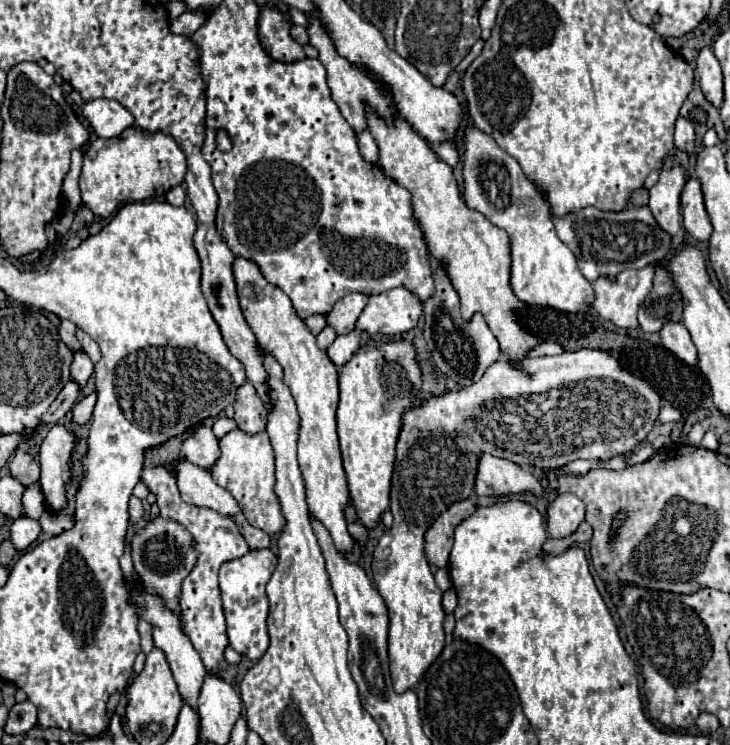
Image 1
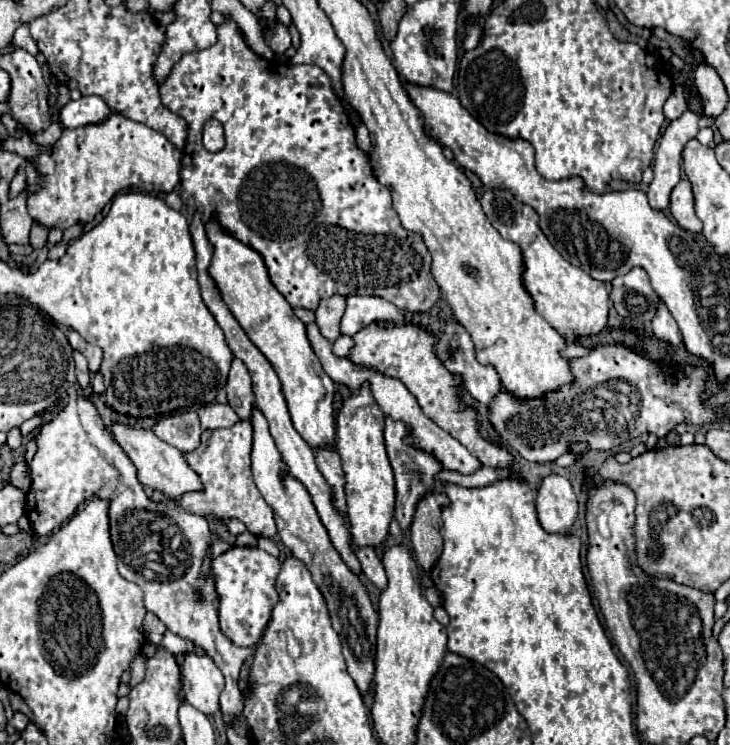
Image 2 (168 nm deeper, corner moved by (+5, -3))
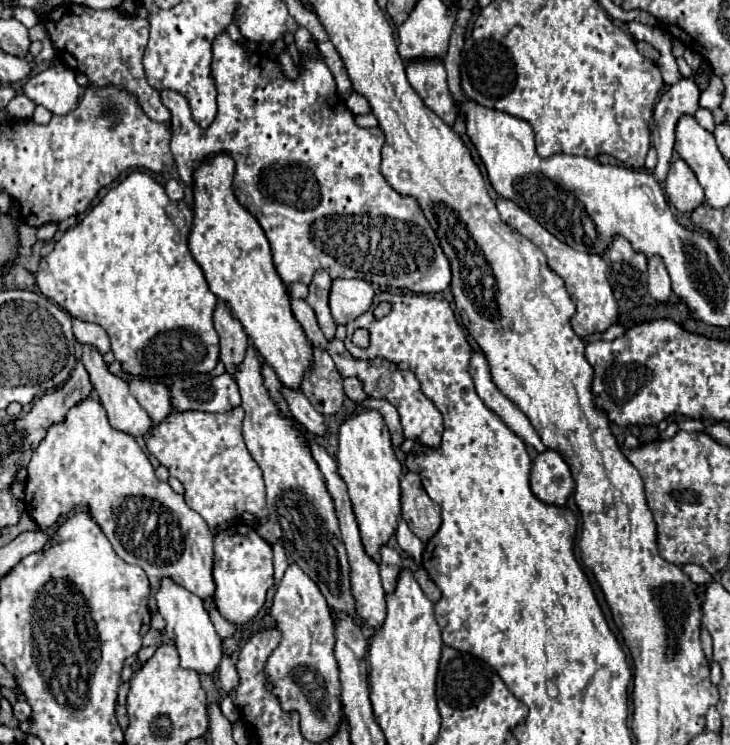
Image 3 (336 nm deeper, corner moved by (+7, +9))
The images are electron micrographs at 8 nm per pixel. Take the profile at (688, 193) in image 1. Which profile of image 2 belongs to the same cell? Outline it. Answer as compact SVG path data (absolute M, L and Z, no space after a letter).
M682 176L682 180L676 184L676 188L672 190L670 196L670 212L676 218L676 222L692 232L692 234L700 234L702 232L702 222L698 220L696 212L694 212L694 198L692 198L692 188L686 176Z

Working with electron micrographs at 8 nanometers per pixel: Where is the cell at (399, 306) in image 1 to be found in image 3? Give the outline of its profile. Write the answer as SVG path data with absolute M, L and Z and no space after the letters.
M336 278L330 286L330 310L336 324L348 324L364 314L374 298L374 290L364 280Z

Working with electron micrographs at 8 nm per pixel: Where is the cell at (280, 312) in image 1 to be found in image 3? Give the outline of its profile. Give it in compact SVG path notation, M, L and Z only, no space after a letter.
M228 152L208 156L194 170L194 220L188 248L204 270L210 290L230 304L264 362L274 368L282 384L298 388L304 372L312 366L312 344L292 314L288 290L274 268L268 238L258 220L236 200L232 178L234 160Z

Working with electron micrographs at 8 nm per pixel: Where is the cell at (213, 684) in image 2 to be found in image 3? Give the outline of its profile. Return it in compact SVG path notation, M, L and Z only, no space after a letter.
M164 578L154 596L158 602L158 612L166 620L166 636L176 644L182 666L204 674L214 674L222 658L222 640L214 630L214 624L204 608L204 602L186 588L180 588L180 584L176 584L172 578Z

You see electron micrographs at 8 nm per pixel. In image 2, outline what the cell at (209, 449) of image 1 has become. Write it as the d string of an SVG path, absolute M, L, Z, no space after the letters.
M192 410L192 412L174 414L158 420L154 426L154 434L164 442L168 442L170 446L178 448L180 452L190 454L200 444L202 428L200 428L198 414Z

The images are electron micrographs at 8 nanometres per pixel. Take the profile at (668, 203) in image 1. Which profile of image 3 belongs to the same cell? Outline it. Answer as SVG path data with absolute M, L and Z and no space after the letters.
M680 78L676 84L666 86L660 100L654 106L654 130L652 144L658 150L658 164L654 168L654 178L658 182L666 180L670 158L674 152L674 128L680 116L696 112L696 100L700 90L692 78Z

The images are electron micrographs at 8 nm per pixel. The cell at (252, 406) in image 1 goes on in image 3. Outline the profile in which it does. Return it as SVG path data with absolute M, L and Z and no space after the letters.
M218 300L214 308L214 328L220 336L220 360L226 364L226 372L234 374L236 366L244 360L248 348L248 336L240 320L232 316L230 306L222 300Z

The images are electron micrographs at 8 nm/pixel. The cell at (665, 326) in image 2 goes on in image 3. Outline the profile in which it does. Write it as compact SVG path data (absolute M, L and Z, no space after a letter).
M660 256L648 258L648 284L650 284L650 296L656 300L668 300L672 288L670 288L670 276L664 268L664 262Z

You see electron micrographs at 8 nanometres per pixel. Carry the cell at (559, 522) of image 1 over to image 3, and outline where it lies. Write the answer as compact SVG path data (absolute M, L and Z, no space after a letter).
M556 450L540 452L530 472L532 492L546 504L564 506L574 490L574 478L564 456Z

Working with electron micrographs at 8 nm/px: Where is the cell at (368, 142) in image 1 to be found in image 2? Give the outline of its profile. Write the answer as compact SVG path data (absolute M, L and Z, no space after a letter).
M360 124L355 129L356 143L362 152L368 152L371 148L371 141L368 129L364 124Z

